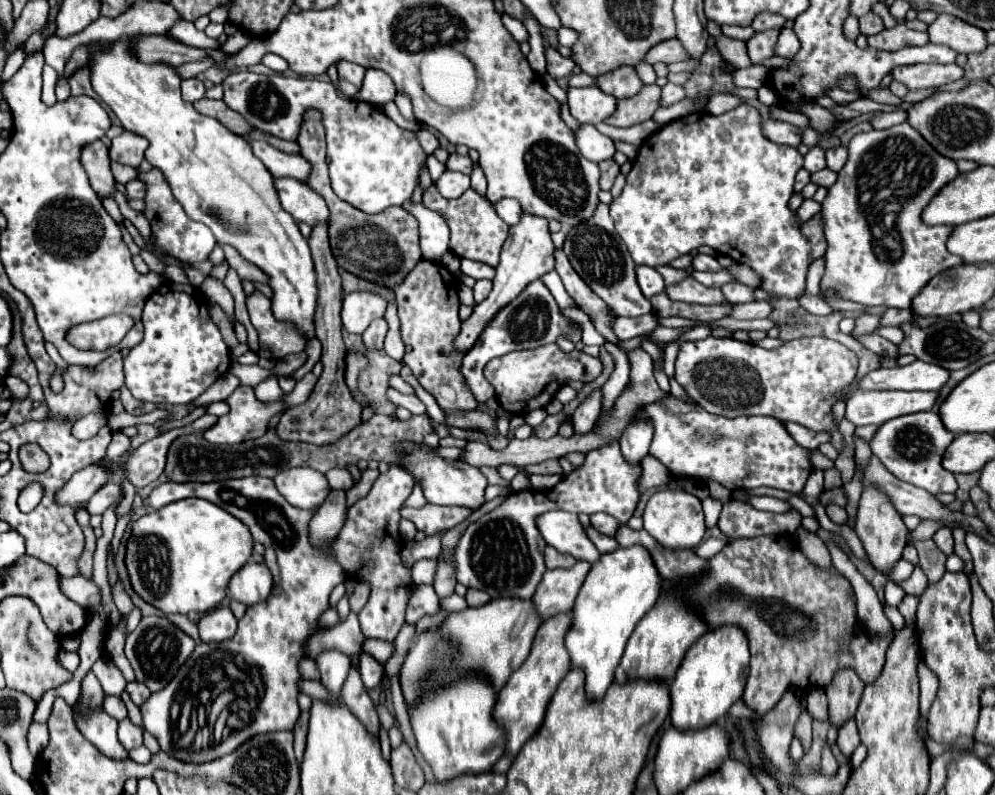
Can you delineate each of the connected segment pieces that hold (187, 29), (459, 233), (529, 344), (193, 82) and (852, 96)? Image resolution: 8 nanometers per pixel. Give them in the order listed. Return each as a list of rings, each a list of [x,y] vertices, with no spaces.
[[[178,19],[178,21],[170,27],[168,35],[172,35],[174,39],[178,39],[178,41],[182,41],[182,43],[196,45],[196,47],[204,47],[204,49],[210,49],[210,51],[212,51],[212,49],[220,49],[220,45],[222,45],[218,39],[206,37],[202,31],[198,31],[198,29],[194,27],[192,21],[186,21],[186,19]]]
[[[432,183],[422,195],[422,203],[428,209],[440,213],[444,217],[444,221],[448,223],[448,227],[450,227],[450,251],[452,253],[456,253],[458,257],[478,259],[478,261],[492,265],[492,267],[498,265],[498,255],[500,255],[500,249],[508,237],[510,225],[500,219],[494,205],[486,197],[482,197],[474,189],[468,189],[458,199],[446,199],[446,197],[440,197],[440,191]]]
[[[532,281],[532,285],[528,285],[528,289],[520,293],[520,297],[516,297],[516,301],[510,301],[508,305],[504,305],[504,309],[500,309],[500,313],[496,313],[496,317],[484,327],[484,333],[480,333],[480,341],[476,341],[476,345],[464,357],[462,373],[476,401],[486,403],[496,395],[492,385],[488,385],[488,379],[484,377],[484,367],[490,359],[516,349],[536,349],[542,345],[550,345],[560,337],[572,337],[572,343],[578,343],[582,337],[582,329],[568,329],[568,325],[576,325],[576,321],[560,311],[556,299],[542,281]]]
[[[198,77],[184,79],[184,81],[182,81],[182,99],[184,99],[184,101],[194,103],[194,101],[202,99],[204,93],[206,93],[206,89],[204,89],[204,85],[202,85],[202,81],[200,81]]]
[[[839,87],[830,89],[827,92],[827,95],[831,97],[835,103],[843,105],[855,100],[858,100],[863,97],[863,94],[859,91],[847,92]]]

